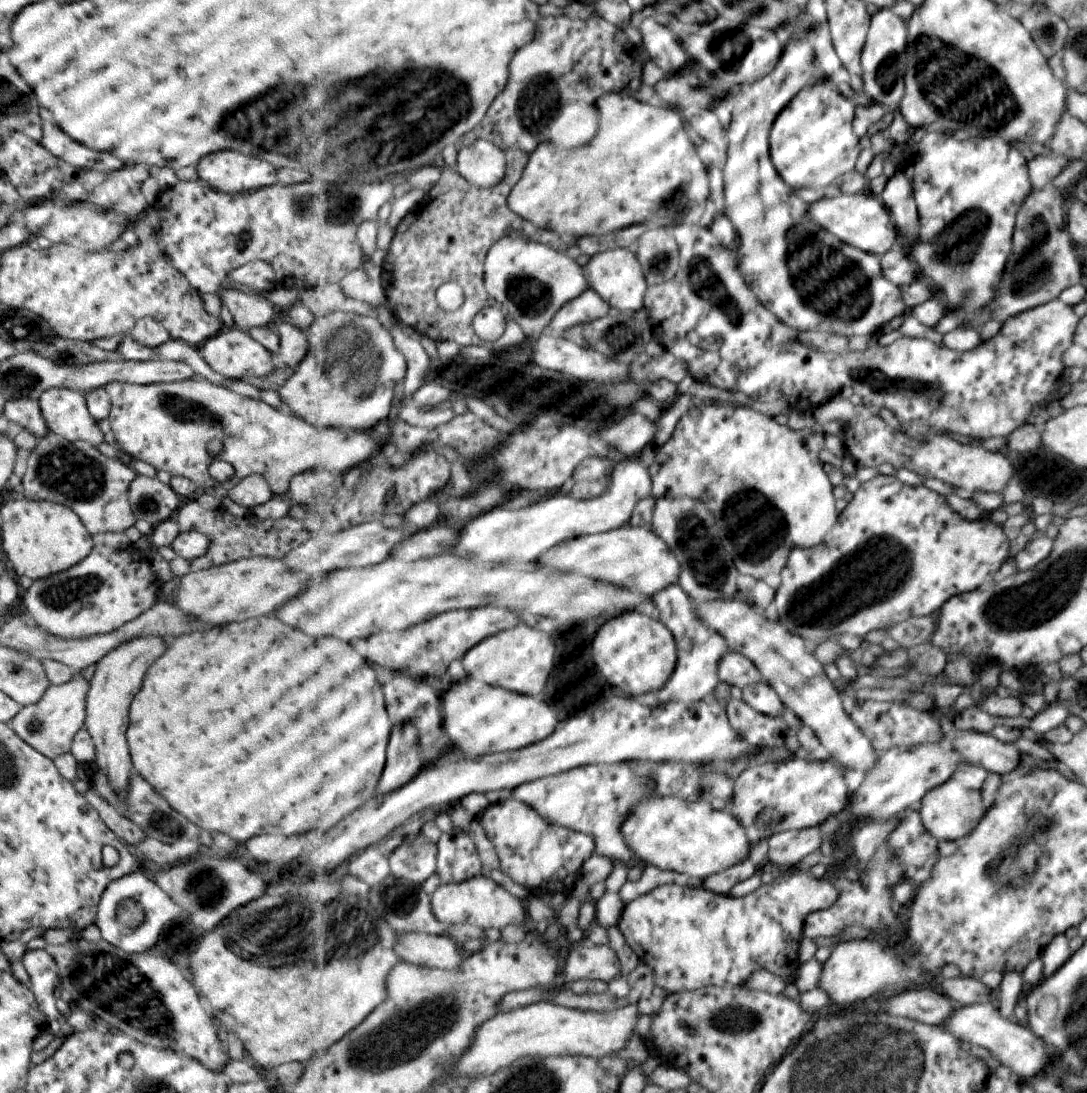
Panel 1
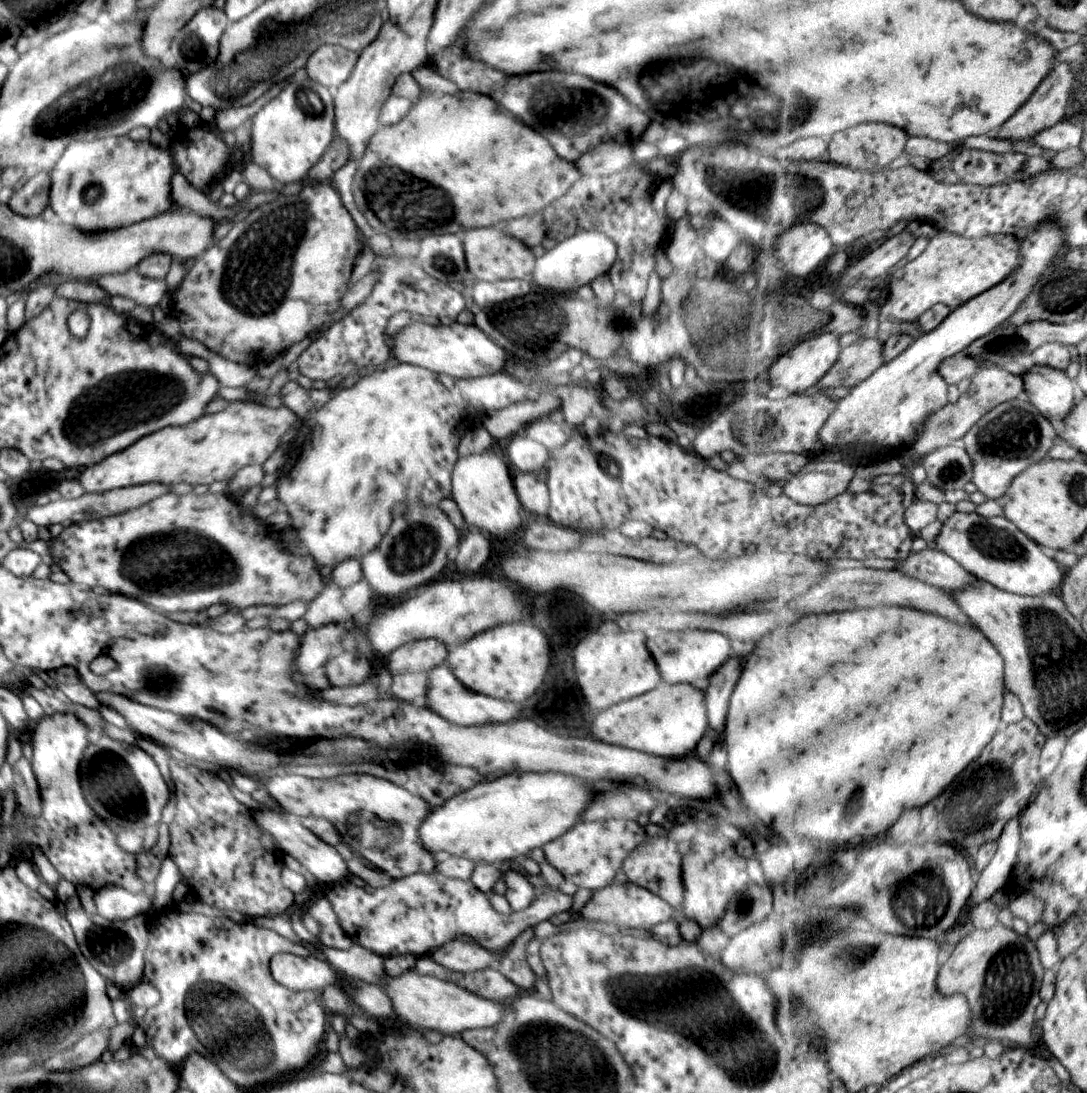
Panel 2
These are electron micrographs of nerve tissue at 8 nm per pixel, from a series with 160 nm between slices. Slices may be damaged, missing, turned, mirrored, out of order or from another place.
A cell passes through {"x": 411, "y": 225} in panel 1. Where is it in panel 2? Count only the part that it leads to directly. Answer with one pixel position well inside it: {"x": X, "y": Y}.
{"x": 621, "y": 205}

